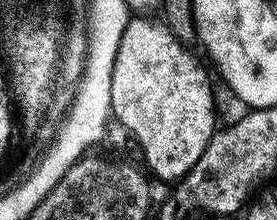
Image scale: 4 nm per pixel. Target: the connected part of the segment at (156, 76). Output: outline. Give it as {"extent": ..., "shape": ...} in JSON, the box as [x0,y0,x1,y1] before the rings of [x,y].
{"extent":[110,17,216,183],"shape":[[[138,17],[127,23],[120,39],[120,51],[116,51],[116,63],[112,67],[110,112],[113,120],[119,121],[138,140],[139,147],[146,152],[145,168],[151,174],[154,172],[154,177],[163,183],[171,183],[177,177],[178,180],[185,178],[216,133],[210,83],[205,71],[198,66],[197,59],[190,52],[187,46],[176,40],[165,24],[156,25],[150,19]]]}

